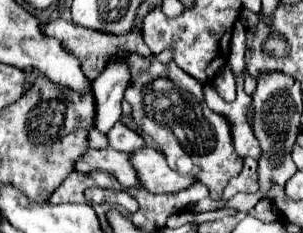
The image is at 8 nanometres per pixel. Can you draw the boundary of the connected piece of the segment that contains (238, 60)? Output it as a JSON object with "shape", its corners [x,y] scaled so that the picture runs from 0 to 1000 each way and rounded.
{"shape":[[[782,86],[776,120],[769,120],[756,283],[769,309],[809,300],[809,103],[795,86]]]}

